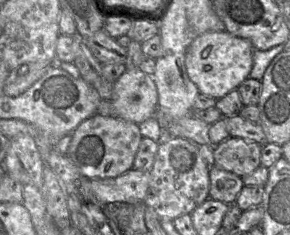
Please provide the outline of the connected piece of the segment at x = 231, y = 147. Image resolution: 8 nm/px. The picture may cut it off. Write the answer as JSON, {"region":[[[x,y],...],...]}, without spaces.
{"region":[[[229,136],[211,147],[211,164],[244,177],[261,166],[261,149],[262,145],[254,141]]]}

